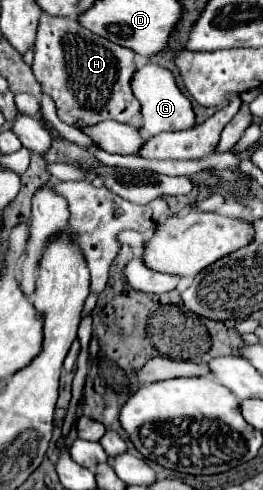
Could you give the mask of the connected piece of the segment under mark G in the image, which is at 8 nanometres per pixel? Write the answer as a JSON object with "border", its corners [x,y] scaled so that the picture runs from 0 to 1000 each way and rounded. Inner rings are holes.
{"border":[[[529,124],[498,157],[498,182],[513,202],[536,210],[544,267],[559,276],[605,276],[620,267],[665,267],[665,263],[719,263],[726,255],[741,255],[741,231],[726,222],[726,206],[681,186],[665,157],[643,141],[582,124],[559,124],[559,129]]]}

